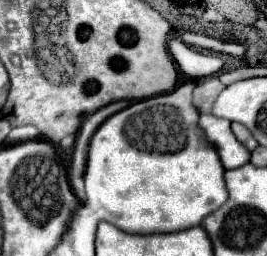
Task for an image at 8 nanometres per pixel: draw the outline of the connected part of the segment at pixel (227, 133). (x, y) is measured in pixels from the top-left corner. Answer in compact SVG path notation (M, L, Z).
M201 115L199 127L203 129L207 141L217 149L225 169L237 169L249 163L251 153L237 141L237 137L231 131L231 123L227 119L215 115Z

